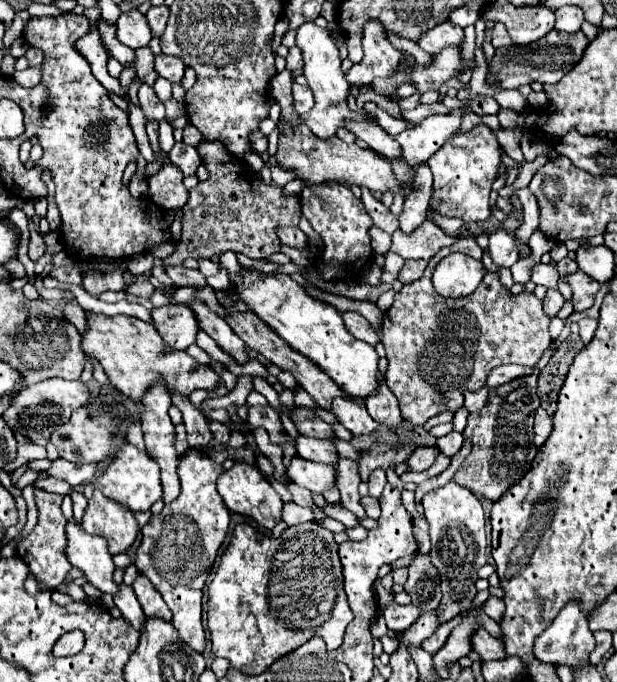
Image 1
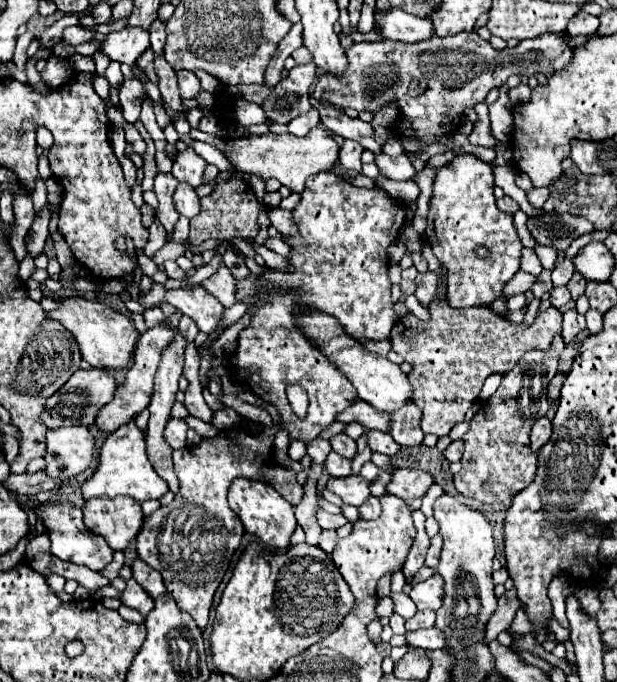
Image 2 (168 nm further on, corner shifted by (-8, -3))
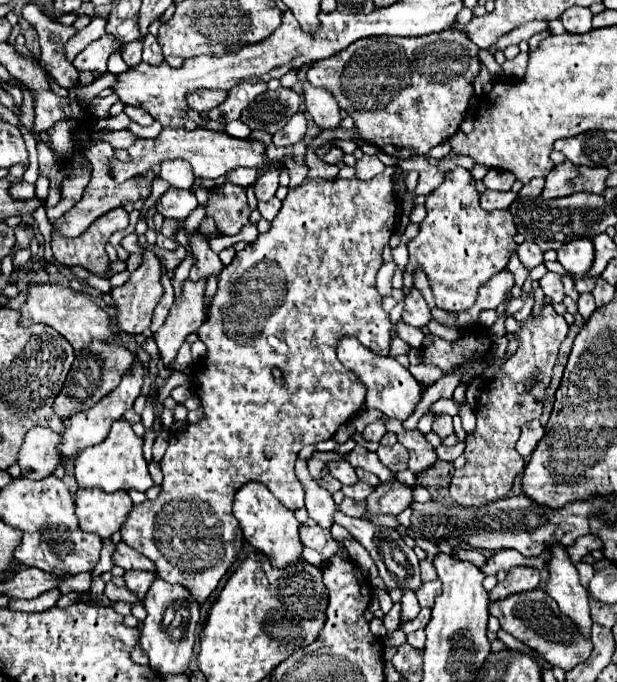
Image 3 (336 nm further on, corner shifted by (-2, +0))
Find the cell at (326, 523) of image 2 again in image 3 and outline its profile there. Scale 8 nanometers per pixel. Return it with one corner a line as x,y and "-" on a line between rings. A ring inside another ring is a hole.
339,511
335,513
335,523
343,525
369,551
371,559
375,561
375,565
379,569
379,577
385,581
387,589
401,589
401,591
411,589
411,591
417,591
417,589
423,587
419,559
417,559
415,551
403,543
401,535
395,529
373,525
367,519
353,519
353,517
347,517
347,515
339,513

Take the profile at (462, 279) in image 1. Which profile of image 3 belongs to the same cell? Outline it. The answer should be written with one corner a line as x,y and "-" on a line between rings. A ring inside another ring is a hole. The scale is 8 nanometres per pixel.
459,167
447,173
443,185
439,185
427,197
427,217
421,223
419,235
409,241
409,263
405,271
415,273
417,267
425,271
435,297
435,305
439,309
451,313
465,311
475,303
477,289
507,267
511,253
517,249
517,245
513,243
515,233
517,229
513,225
513,217
509,211
485,211
479,207
479,193
475,189
475,179
467,169

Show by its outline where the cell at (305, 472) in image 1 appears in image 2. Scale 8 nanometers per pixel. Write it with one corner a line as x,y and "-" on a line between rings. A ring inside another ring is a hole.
347,476
347,478
329,478
325,484
327,490
337,494
345,504
361,506
369,496
369,484
361,476

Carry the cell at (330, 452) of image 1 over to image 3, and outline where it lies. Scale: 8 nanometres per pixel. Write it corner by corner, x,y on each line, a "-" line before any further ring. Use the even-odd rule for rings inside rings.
331,461
327,467
329,467
331,475
337,477
343,485
355,485
359,481
355,475
355,469
351,467
349,461

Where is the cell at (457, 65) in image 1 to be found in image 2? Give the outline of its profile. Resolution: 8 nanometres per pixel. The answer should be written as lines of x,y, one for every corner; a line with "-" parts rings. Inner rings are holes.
459,32
455,36
447,36
447,38
435,36
417,44
403,44
395,40
355,42
353,48
347,50
347,56
349,56
349,72
345,72
341,80
333,80
333,76
319,76
313,90
315,98
317,100
325,98
331,104
337,104
341,108
355,108
359,112
361,110
375,112
379,106
397,98
401,110
401,122
395,128
395,132
399,136
415,136
431,144
435,138
455,132
459,120
463,118
463,110
473,108
477,102
483,102
493,88
505,86
509,76
517,74
523,78
535,78
539,72
543,76
551,76
551,72
565,70
573,60
573,46
569,36
553,34
553,36
521,40
515,48
493,50
491,44
479,38
475,32

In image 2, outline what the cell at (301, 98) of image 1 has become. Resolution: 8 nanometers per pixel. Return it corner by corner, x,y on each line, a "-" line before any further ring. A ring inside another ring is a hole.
311,106
309,112
293,118
293,120
289,122
289,132
295,134
295,136
305,136
305,134
307,134
311,128
315,128
319,122
321,122
319,110
317,110
315,106

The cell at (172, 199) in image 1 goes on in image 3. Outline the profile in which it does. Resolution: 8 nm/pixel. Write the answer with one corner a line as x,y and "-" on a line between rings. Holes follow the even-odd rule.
171,187
167,193
161,195
161,199
157,201
155,209
157,209
157,213
161,213
163,217
185,219
197,205
199,205
199,203
197,203
197,199
195,199
195,195
193,195
191,191

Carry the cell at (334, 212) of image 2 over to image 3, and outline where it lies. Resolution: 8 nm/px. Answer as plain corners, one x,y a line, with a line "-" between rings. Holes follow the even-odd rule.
385,167
385,171
381,171
377,177
369,179
369,181
359,181
359,179
307,181
301,187
291,189
287,199
283,201
283,207
281,207
279,215
273,219
271,229
267,233
259,235
257,241
247,245
243,251
237,251
237,255
231,261
231,265
227,265
221,271
221,275
219,275
219,289
213,295
211,305
207,309
207,321
197,331
197,337
207,347
207,357
201,361
201,365
195,365
195,369
191,373
193,375
193,385
197,387
195,395
201,401
203,417
197,423
187,425
185,431
171,431
169,447
167,447
167,451
165,451
165,455
161,459
161,471
163,471
165,479
163,479
163,489
161,489
159,497
155,501
143,501
139,505
133,505
127,521
121,527
123,541
129,547
137,549
139,553
143,553
145,557
149,557
155,563
157,577
161,577
165,581
171,581
171,583
187,585
187,589
191,589
191,595
199,603
205,603
205,599
215,591
215,587
219,585
221,577
237,561
239,551
243,547
243,535
241,535
239,521
231,513
233,497
241,489
241,485
249,483
249,481
259,481
287,509
297,511
297,509
305,507
305,501
303,501
305,489
303,489
301,481
295,475
295,461
299,457
301,447
331,439
335,435
335,431
339,429
339,425
347,423
355,415
355,411
361,407
361,403
365,401
365,385
359,381
359,377
355,373
347,371
341,365
341,361
337,359
337,353
335,353
337,341
341,337
345,337
345,335
347,337
355,337
367,349
371,349
375,355
381,355
381,357
389,355
389,347
391,347
389,329
391,329
391,323
389,323
389,315
381,307
381,295
377,293
377,287
375,287
375,275
377,275
379,267
383,265
381,251
389,243
391,235
395,233
395,223
397,223
397,199
395,199
395,191
393,191
393,173
395,173
395,167
-
273,369
279,369
283,373
281,379
275,379

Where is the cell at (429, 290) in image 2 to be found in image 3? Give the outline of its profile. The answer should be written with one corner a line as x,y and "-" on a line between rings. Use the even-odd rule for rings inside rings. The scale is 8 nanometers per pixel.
417,289
411,291
411,295
405,299
405,313
403,313
403,323
415,327
415,329
423,329
427,327
431,321
431,313
427,303
423,301
423,297
419,295

